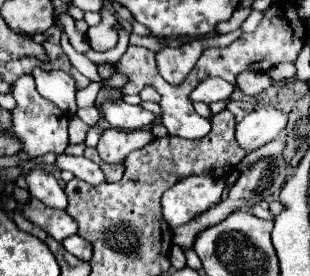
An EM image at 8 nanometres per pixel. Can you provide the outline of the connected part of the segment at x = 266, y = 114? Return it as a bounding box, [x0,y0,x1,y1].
[236,106,288,150]

